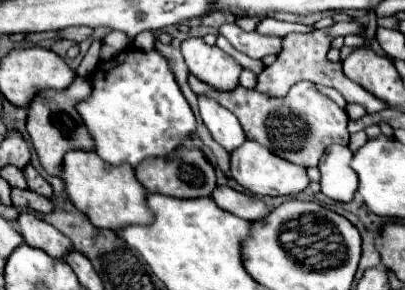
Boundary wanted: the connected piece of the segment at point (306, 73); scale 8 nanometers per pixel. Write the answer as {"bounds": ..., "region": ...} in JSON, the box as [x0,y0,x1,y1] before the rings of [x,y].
{"bounds":[255,19,387,113],"region":[[[353,19],[352,21],[338,22],[331,25],[331,27],[327,27],[327,29],[319,29],[319,31],[311,31],[311,33],[287,33],[283,37],[283,47],[281,47],[275,63],[261,71],[255,89],[259,93],[267,93],[269,97],[285,97],[293,83],[297,83],[299,79],[307,79],[307,81],[312,81],[315,84],[317,83],[317,85],[337,89],[347,103],[363,105],[367,113],[375,113],[375,111],[385,109],[387,105],[383,101],[373,99],[371,93],[363,91],[363,87],[359,87],[357,83],[353,83],[351,79],[347,79],[343,75],[341,63],[331,63],[327,59],[327,51],[331,49],[331,41],[335,37],[363,33],[363,31],[365,31],[365,25],[359,19]]]}

